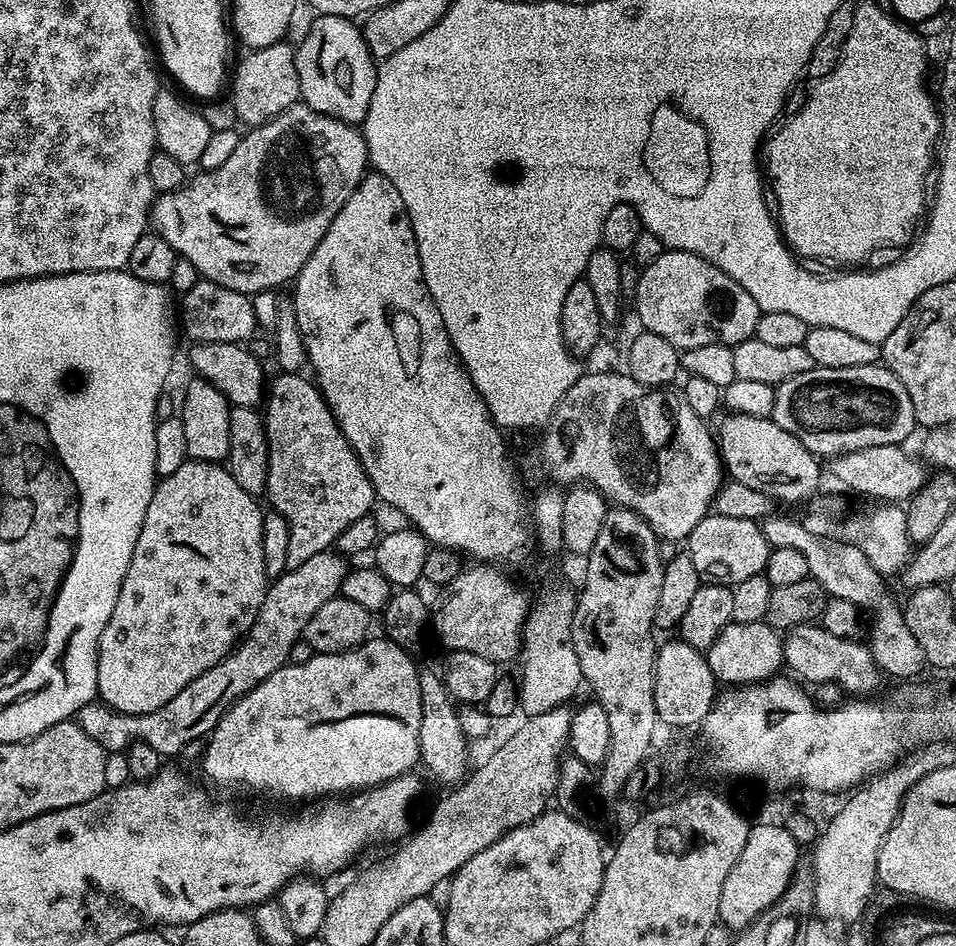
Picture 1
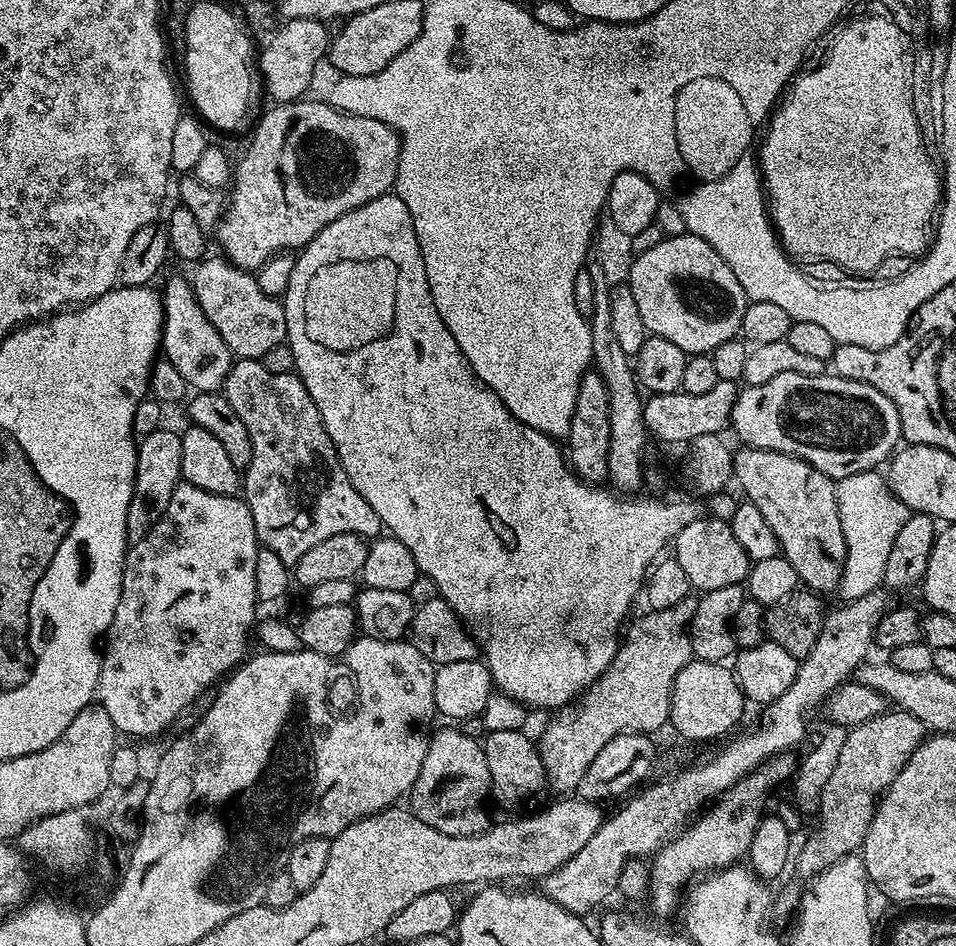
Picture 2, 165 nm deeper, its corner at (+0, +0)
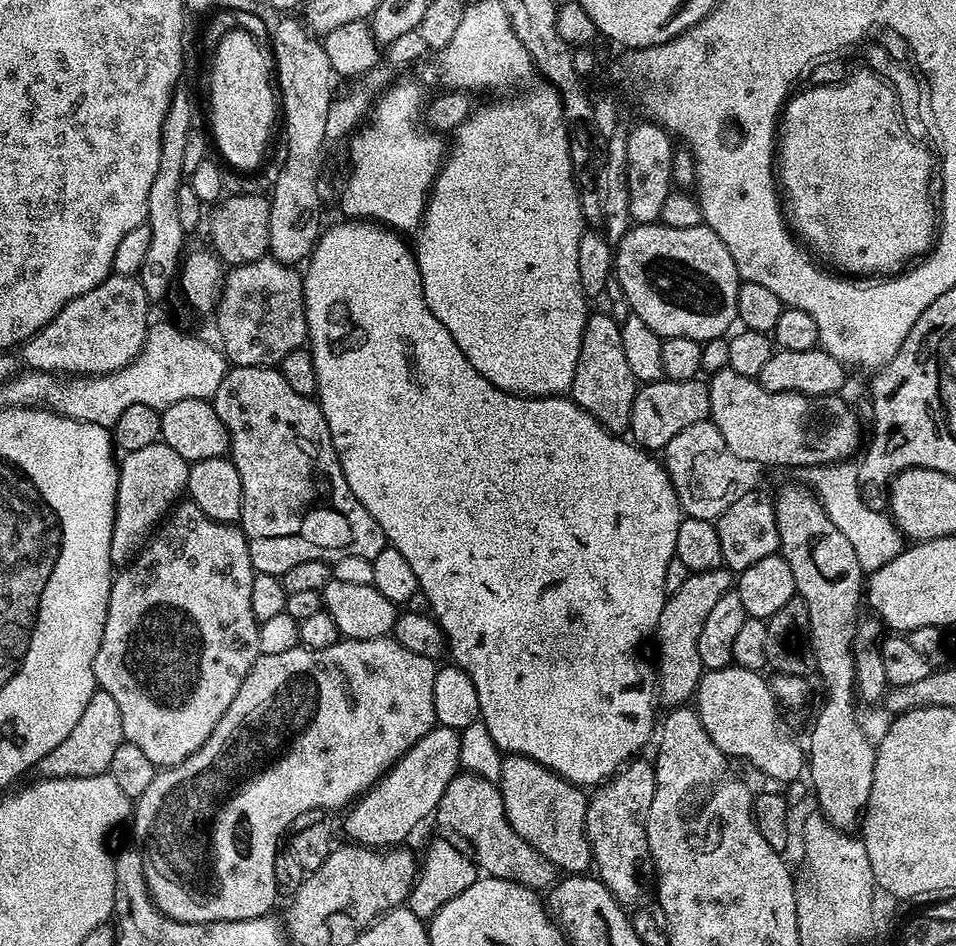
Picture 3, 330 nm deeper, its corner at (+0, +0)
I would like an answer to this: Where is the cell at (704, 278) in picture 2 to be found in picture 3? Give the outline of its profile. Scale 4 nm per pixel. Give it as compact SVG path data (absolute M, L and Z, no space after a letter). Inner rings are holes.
M661 222L632 226L625 237L622 238L620 244L615 245L614 278L625 292L626 301L628 301L631 308L631 315L642 318L642 322L646 322L646 326L650 326L650 330L654 330L654 334L658 334L662 338L681 336L682 338L690 338L691 340L703 342L710 338L724 336L727 333L727 328L732 323L734 325L737 323L736 307L738 306L738 290L742 283L740 275L734 266L734 258L730 258L730 250L726 250L726 242L722 242L722 238L718 238L718 234L714 234L714 230L710 230L703 223L690 226L689 229L675 229L674 226L668 226Z

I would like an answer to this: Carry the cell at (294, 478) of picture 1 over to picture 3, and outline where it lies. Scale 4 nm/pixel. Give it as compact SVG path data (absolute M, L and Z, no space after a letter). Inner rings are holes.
M232 366L227 369L211 402L216 408L218 418L222 418L222 422L226 426L230 441L230 459L232 465L238 470L238 478L242 478L242 510L238 524L248 543L250 562L256 572L283 577L284 572L298 566L298 562L310 562L311 560L335 562L335 560L344 560L347 556L357 556L364 562L371 562L375 556L382 554L382 550L386 546L382 526L378 526L378 522L374 522L374 518L370 518L370 510L366 510L366 506L362 506L362 502L358 502L358 498L354 498L354 494L342 474L342 466L338 462L338 454L334 450L334 442L330 438L330 430L326 426L326 418L322 414L319 403L312 396L298 394L289 382L286 382L282 372L276 368L259 368L258 366L238 368Z

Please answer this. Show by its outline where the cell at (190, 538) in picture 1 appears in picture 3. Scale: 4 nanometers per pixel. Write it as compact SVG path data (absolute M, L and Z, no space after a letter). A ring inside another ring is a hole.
M180 502L173 507L170 515L159 525L158 531L149 539L139 556L131 564L121 567L115 573L106 610L106 626L102 630L102 642L98 646L98 654L94 658L94 674L99 691L110 694L114 698L118 710L122 710L122 730L127 743L139 746L154 762L157 769L173 768L181 764L190 754L194 754L210 738L214 726L218 726L218 718L226 714L226 706L234 702L234 694L238 694L238 686L250 674L254 662L260 657L258 646L258 621L250 610L250 586L254 569L250 562L250 550L243 531L235 523L223 524L198 510L191 502Z

